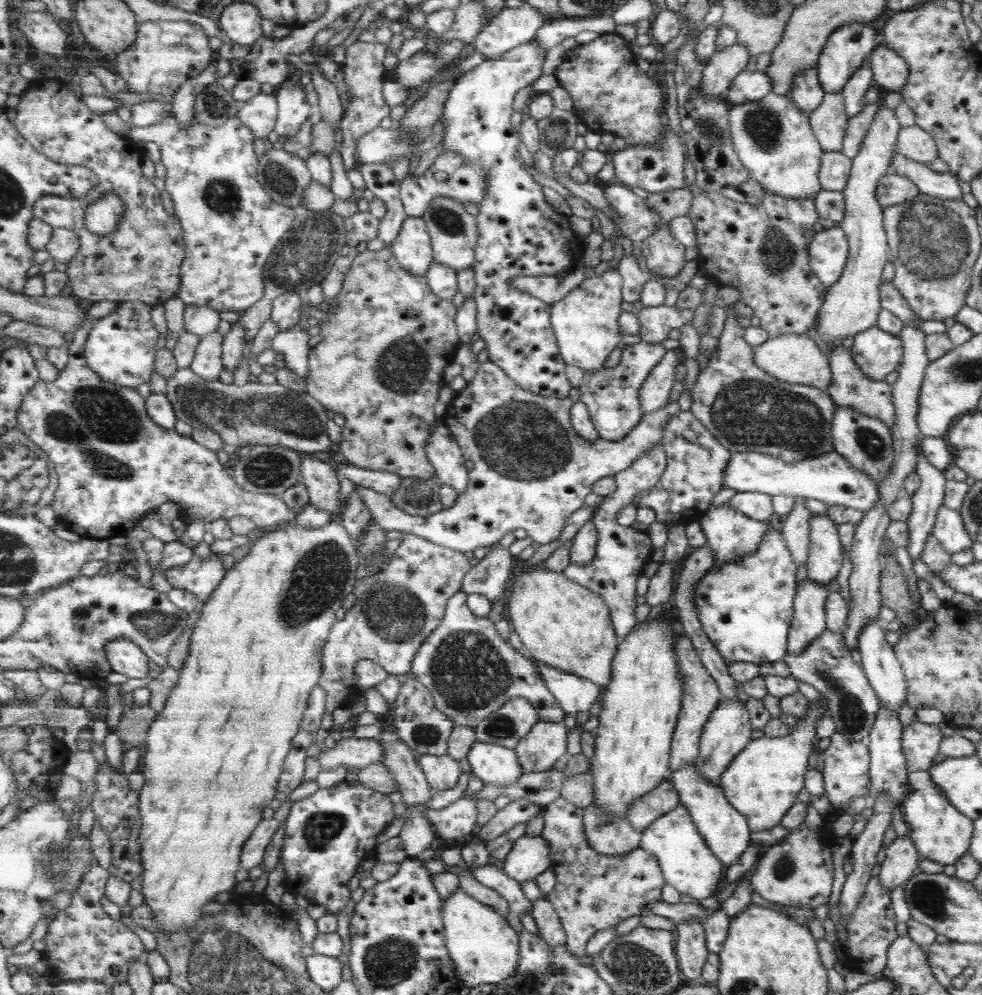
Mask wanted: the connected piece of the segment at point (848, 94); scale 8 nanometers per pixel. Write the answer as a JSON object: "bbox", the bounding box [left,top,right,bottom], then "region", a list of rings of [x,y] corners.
{"bbox":[841,56,874,118],"region":[[[866,56],[862,66],[850,76],[841,92],[848,118],[860,114],[860,110],[869,104],[866,101],[866,91],[871,85],[874,85],[873,72],[870,68],[870,56]]]}

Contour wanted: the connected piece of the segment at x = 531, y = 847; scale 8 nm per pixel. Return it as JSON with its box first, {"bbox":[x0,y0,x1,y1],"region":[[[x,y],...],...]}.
{"bbox":[503,836,553,885],"region":[[[544,836],[520,838],[508,857],[503,870],[522,885],[535,882],[553,867],[553,853]]]}

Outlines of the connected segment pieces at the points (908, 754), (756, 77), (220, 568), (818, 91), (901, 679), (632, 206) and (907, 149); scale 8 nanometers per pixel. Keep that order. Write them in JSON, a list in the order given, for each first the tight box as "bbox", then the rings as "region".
[{"bbox":[901,719,942,772],"region":[[[918,719],[903,727],[901,745],[908,772],[928,770],[940,753],[942,738],[938,725],[925,724]]]},{"bbox":[724,67,772,106],"region":[[[748,67],[732,80],[724,98],[733,106],[760,100],[769,92],[772,92],[772,82],[766,73]]]},{"bbox":[166,554,227,604],"region":[[[194,554],[190,564],[170,568],[166,576],[174,587],[192,590],[201,599],[201,603],[206,604],[227,575],[220,557],[202,558]]]},{"bbox":[791,68,825,113],"region":[[[817,68],[798,72],[792,80],[791,102],[805,113],[811,113],[822,102],[825,92],[819,82]]]},{"bbox":[858,620,908,712],"region":[[[880,620],[864,624],[862,634],[858,634],[858,648],[861,656],[861,666],[868,678],[870,686],[876,692],[880,702],[890,712],[900,712],[900,706],[907,701],[908,685],[906,675],[902,672],[900,661],[896,658],[894,649],[886,640],[884,625]]]},{"bbox":[604,181,664,244],"region":[[[617,181],[604,185],[604,189],[608,199],[612,201],[612,205],[620,211],[621,218],[614,222],[618,224],[626,238],[640,244],[662,228],[662,224],[664,224],[662,215],[648,205],[646,198],[642,198],[634,190],[630,190],[628,185]]]},{"bbox":[896,125,938,165],"region":[[[917,125],[900,128],[896,148],[902,156],[922,164],[928,165],[938,157],[938,148],[933,136]]]}]

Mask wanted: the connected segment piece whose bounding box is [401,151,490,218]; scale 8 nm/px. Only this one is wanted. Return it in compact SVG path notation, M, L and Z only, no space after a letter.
M445 151L436 162L420 177L406 177L402 180L401 197L409 216L418 218L428 212L428 208L438 196L448 196L462 201L482 203L490 190L490 172L482 166L472 165L460 152Z

